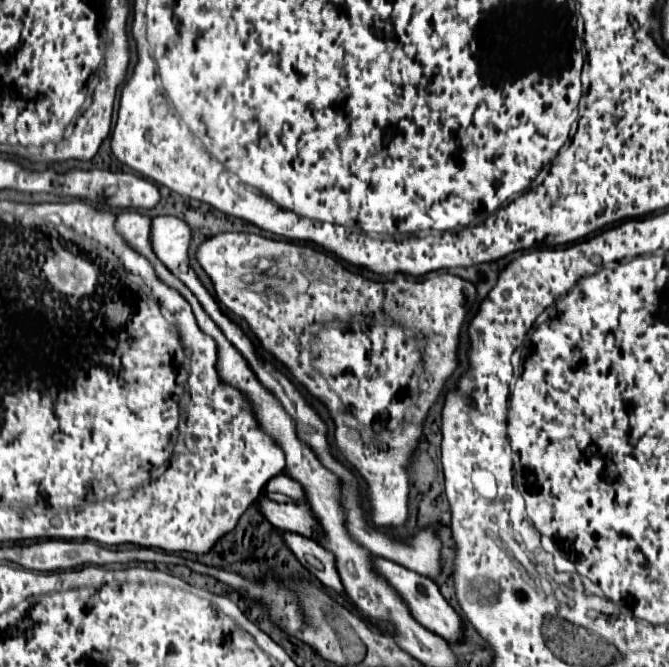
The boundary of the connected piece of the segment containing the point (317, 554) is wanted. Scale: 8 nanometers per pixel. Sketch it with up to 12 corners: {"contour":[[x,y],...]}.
{"contour":[[281,530],[297,560],[327,588],[345,594],[335,558],[315,540]]}

